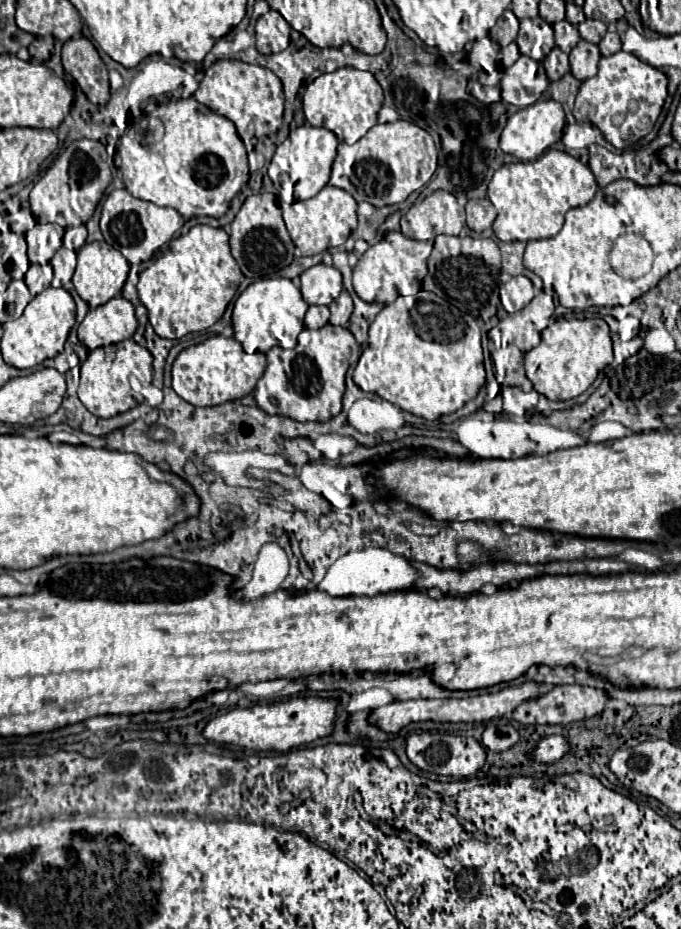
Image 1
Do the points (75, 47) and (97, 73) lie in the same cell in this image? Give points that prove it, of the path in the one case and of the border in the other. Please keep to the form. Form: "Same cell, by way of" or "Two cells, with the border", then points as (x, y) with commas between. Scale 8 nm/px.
Same cell, by way of (91, 58)

